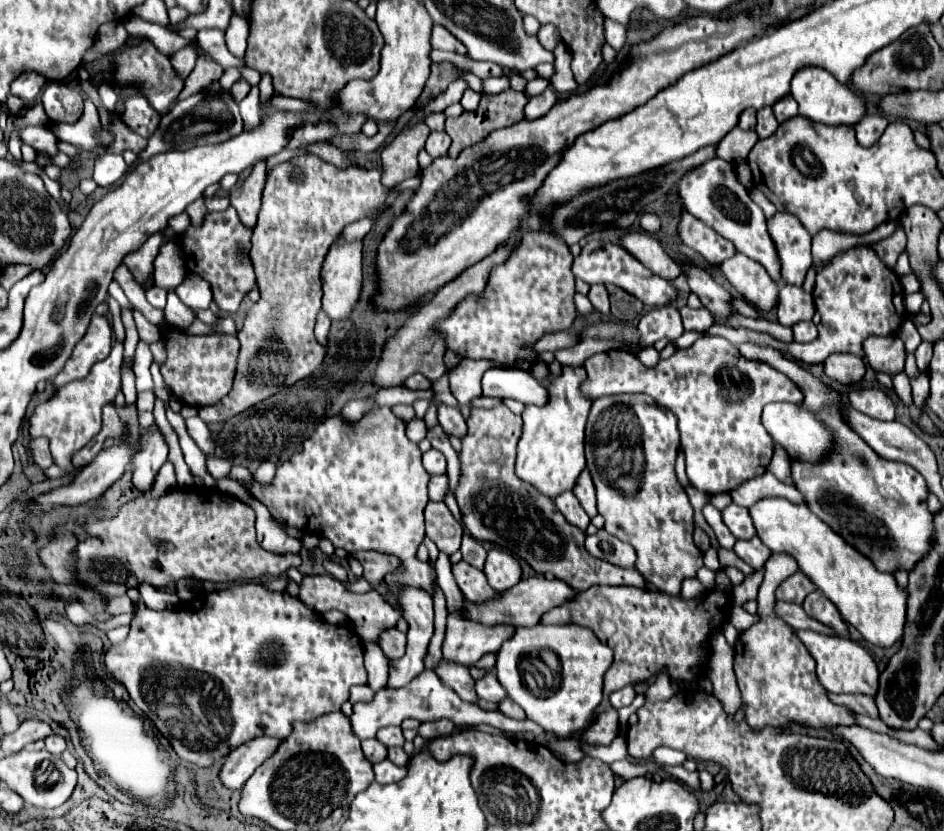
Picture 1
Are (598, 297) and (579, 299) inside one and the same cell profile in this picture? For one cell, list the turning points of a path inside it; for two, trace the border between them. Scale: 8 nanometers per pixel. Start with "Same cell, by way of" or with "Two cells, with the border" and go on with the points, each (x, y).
Two cells, with the border (587, 295), (588, 299), (590, 299), (590, 303), (592, 303), (592, 307), (596, 309), (596, 314)

